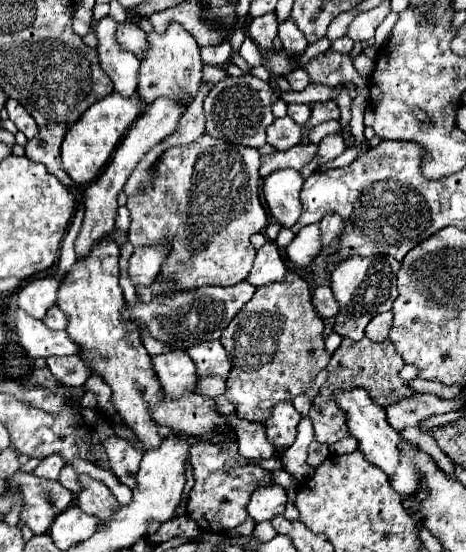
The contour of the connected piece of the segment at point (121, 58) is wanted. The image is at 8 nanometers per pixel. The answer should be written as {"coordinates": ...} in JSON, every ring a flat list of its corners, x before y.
{"coordinates":[[103,18,97,24,97,38,99,38,99,60,101,68,107,72,107,76,115,84,115,92,121,96,137,96,137,70,139,60,133,52,121,50,121,46,115,40,115,28,117,22,113,18]]}

